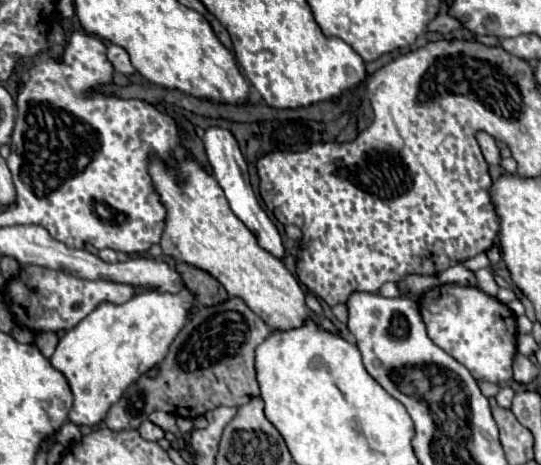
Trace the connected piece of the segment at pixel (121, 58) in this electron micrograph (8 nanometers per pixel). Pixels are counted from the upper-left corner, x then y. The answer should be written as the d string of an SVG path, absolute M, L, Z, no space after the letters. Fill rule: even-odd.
M109 45L109 47L107 47L107 57L109 57L109 61L113 63L115 71L119 71L119 73L123 73L123 75L131 75L131 73L135 71L133 65L131 65L129 53L127 53L123 47L119 47L119 45Z

